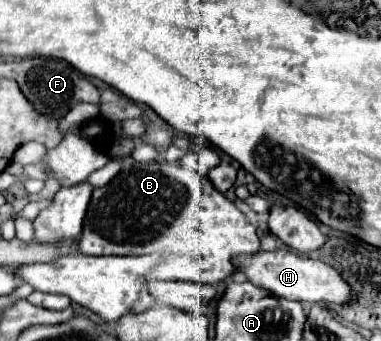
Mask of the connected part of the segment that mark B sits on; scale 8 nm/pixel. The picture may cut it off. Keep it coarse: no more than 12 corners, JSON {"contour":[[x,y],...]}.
{"contour":[[133,162],[93,190],[77,248],[159,254],[215,284],[257,228],[205,174]]}

